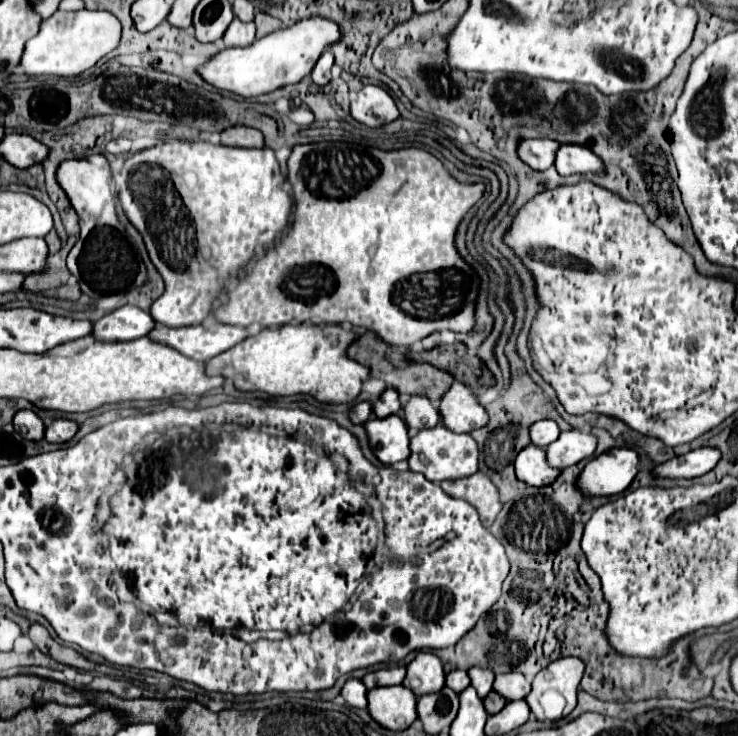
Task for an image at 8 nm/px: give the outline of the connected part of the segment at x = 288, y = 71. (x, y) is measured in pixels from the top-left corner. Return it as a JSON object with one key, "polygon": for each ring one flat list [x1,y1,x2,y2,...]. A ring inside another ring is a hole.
{"polygon":[[312,16,308,20,296,22,294,26,280,28,260,40,254,40,246,48,226,48,214,54,204,64,200,64,196,72,216,88,236,92,244,98,252,98,300,82,304,76,312,72,320,54,338,38,340,30,334,22,320,16]]}

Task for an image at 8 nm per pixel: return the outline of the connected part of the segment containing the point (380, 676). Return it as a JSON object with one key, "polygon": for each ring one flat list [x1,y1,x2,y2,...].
{"polygon":[[394,666,394,668,380,668,374,672,368,672,362,682,366,684,366,688,376,688,376,686,394,686,394,684,402,684,402,680,406,678,406,668,404,666]]}

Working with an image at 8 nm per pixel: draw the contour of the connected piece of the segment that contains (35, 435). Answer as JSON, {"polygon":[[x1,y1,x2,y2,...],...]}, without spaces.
{"polygon":[[18,410,14,416,14,428,26,440,42,440,44,438,44,422,32,410]]}

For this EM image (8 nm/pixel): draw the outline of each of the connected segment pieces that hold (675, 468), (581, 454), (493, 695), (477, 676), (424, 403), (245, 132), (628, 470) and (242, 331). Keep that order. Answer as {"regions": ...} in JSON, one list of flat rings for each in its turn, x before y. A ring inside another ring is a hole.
{"regions":[[[704,446,684,456,676,456,664,464,658,464,654,468,654,474,666,478,696,478,710,472,718,464,718,460,720,460,718,448]],[[568,430,562,432,556,442,546,446,546,458,548,464,554,468,568,468,584,458,594,456,596,446,598,438,594,434,582,430]],[[492,690,492,692,484,698,484,706,486,706,486,710,488,710,490,714,498,714,498,712,506,706,506,698]],[[470,668,468,676,470,676,472,686,476,688,476,692,478,692,480,698,484,698,492,690,494,672,490,672,490,668]],[[412,396,404,404,404,420,410,428,422,430,422,428,434,428,442,420,442,416,426,396]],[[234,126,234,128,226,128,222,132,222,144,224,146,242,146,242,148,262,148,264,138,254,128]],[[612,448,586,464,578,478,578,488,586,496,610,496,624,492,638,472,638,452,632,448]],[[208,320,204,324,196,326,184,326,184,328,168,328,168,326,156,326,150,334,152,340,160,340,178,352,206,362,220,352,232,348,234,344,242,342,246,336,250,336,248,328,222,324,218,320]]]}

